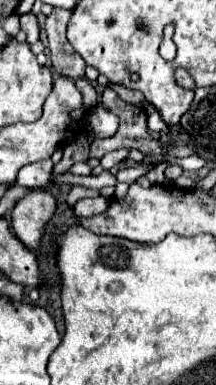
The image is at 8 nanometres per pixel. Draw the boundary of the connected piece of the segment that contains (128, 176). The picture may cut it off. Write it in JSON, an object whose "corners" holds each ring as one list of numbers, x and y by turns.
{"corners":[[152,163,148,165,138,164,133,167,123,169,116,175,117,182,125,182,129,185,135,183,135,181,145,175,149,170,157,166,158,164]]}

